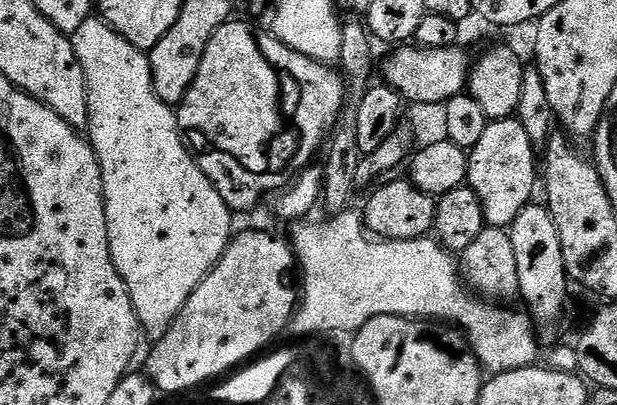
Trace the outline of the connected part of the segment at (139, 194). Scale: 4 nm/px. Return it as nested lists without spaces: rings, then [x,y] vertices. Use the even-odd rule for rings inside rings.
[[[90,18],[78,26],[78,30],[71,33],[74,54],[82,66],[82,74],[86,78],[88,87],[88,127],[86,129],[86,139],[96,152],[96,157],[100,163],[100,173],[102,174],[102,186],[104,187],[104,209],[106,210],[106,230],[108,231],[108,241],[110,242],[110,254],[126,290],[130,294],[130,302],[134,306],[134,314],[140,323],[140,331],[145,337],[149,336],[149,341],[155,342],[164,337],[176,315],[182,310],[182,306],[194,294],[194,290],[206,278],[206,274],[212,267],[220,261],[222,254],[228,248],[228,242],[234,235],[232,219],[234,213],[228,207],[228,203],[218,194],[218,190],[202,174],[202,170],[196,164],[196,158],[192,155],[184,137],[180,135],[180,127],[176,121],[176,112],[167,104],[165,97],[156,91],[156,85],[152,83],[152,67],[148,61],[148,52],[143,48],[136,48],[126,38],[122,38],[117,32],[105,24],[103,19]]]

